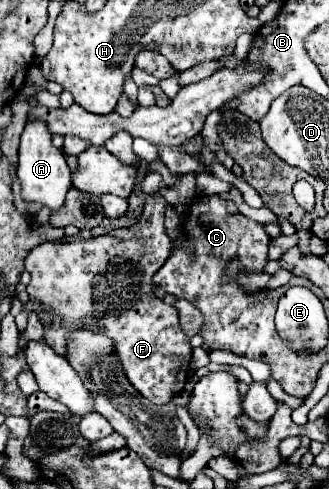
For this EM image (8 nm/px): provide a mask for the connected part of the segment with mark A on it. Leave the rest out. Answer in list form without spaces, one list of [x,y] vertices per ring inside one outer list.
[[[32,120],[26,124],[20,140],[20,164],[18,178],[22,182],[22,198],[28,202],[42,202],[50,210],[58,210],[64,204],[66,192],[70,190],[72,172],[64,160],[64,154],[52,144],[50,130],[42,120]]]

